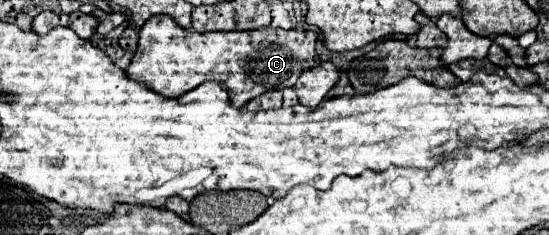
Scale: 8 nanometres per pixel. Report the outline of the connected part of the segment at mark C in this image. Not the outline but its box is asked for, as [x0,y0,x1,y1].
[126,16,316,108]

